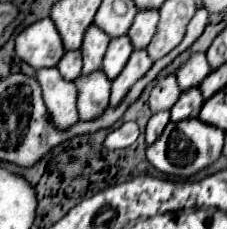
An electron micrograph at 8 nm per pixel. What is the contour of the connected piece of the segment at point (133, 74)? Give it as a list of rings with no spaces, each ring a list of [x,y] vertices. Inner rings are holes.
[[[134,49],[128,57],[124,69],[118,73],[116,79],[112,79],[110,87],[110,105],[118,105],[120,99],[126,95],[126,91],[150,69],[152,59],[144,49]]]

